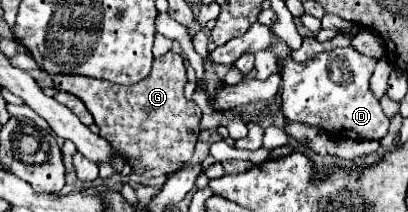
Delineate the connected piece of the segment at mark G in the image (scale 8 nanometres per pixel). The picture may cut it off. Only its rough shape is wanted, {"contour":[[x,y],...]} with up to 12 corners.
{"contour":[[178,53],[132,87],[52,75],[99,135],[162,177],[192,159],[202,111]]}

